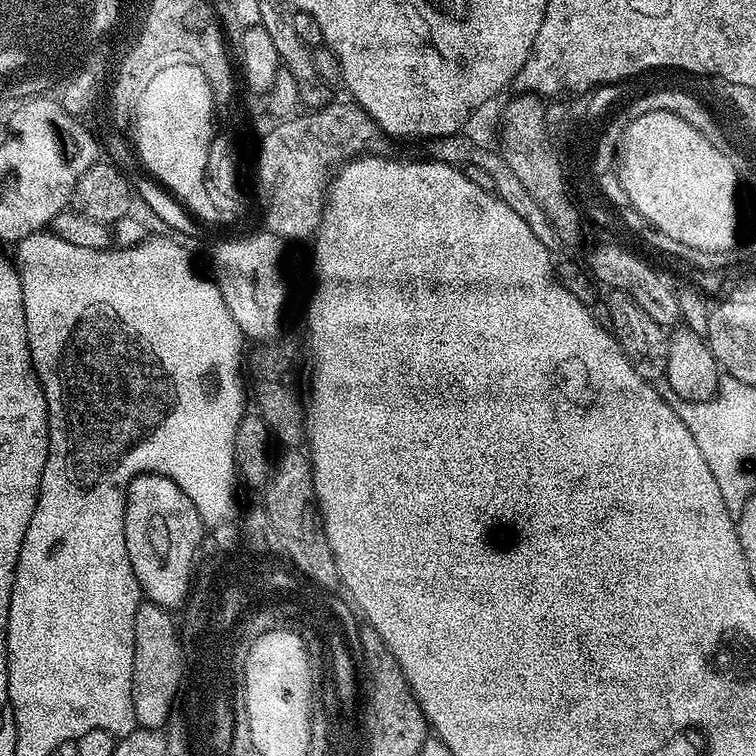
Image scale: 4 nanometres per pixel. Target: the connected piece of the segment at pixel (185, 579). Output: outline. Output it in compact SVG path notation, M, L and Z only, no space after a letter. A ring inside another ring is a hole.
M145 472L143 476L136 476L128 484L128 491L126 493L126 503L124 505L124 533L126 534L126 554L130 554L130 566L134 566L134 574L136 581L140 583L140 591L151 603L162 606L169 610L176 610L185 603L189 598L190 589L194 581L194 565L198 560L198 553L196 554L196 547L201 547L202 541L206 536L205 521L200 519L198 510L194 506L194 502L190 502L190 498L185 494L184 489L177 486L174 481L165 476L159 476L157 472Z

